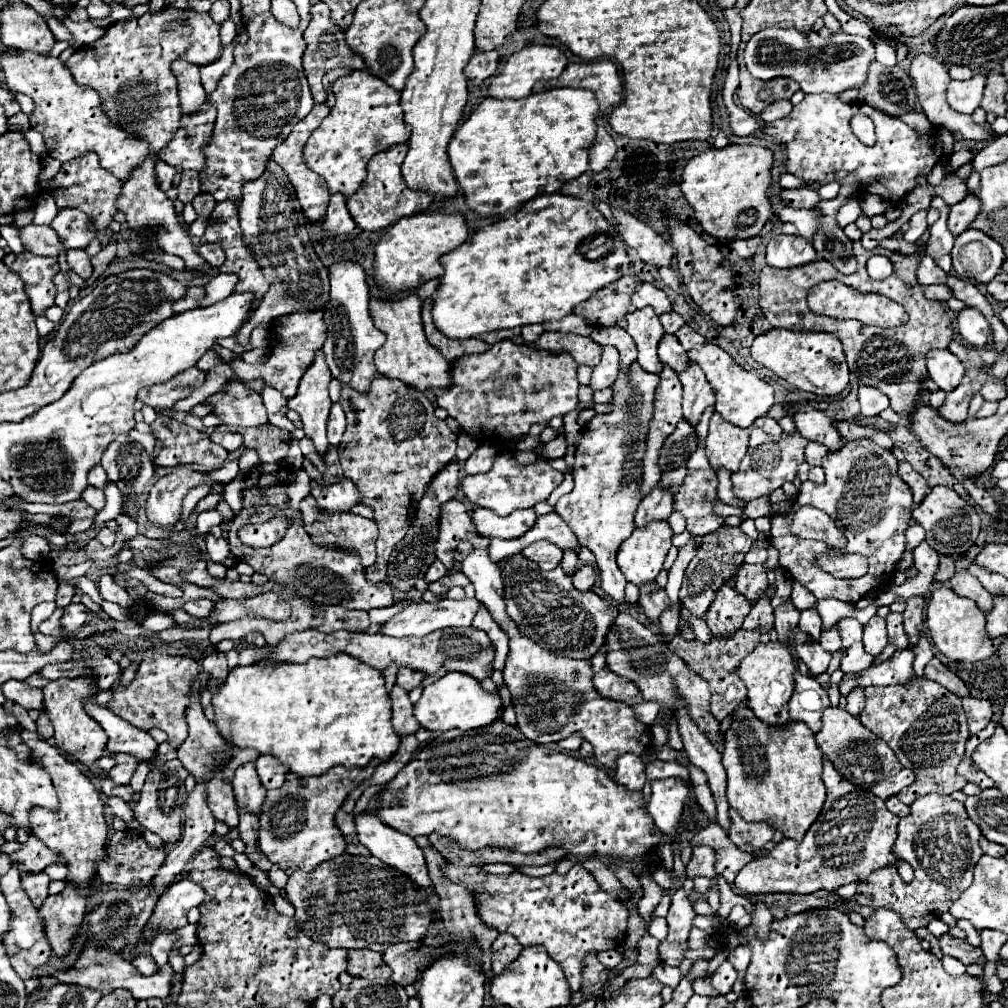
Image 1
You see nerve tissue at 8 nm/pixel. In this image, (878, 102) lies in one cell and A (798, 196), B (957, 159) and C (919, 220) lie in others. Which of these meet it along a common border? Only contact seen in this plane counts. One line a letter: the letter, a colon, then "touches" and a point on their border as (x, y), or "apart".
A: apart
B: apart
C: apart

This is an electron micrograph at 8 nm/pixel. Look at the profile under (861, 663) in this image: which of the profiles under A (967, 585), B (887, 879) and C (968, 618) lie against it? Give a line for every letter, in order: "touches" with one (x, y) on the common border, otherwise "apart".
A: apart
B: apart
C: apart

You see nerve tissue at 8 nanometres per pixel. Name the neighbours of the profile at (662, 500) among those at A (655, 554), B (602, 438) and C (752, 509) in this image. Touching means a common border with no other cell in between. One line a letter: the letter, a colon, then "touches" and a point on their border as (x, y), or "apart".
A: touches (650, 521)
B: touches (636, 509)
C: apart

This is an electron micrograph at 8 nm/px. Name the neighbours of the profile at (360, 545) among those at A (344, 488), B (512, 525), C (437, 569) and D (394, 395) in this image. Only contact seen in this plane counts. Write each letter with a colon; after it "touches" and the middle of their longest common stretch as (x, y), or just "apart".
A: touches (324, 509)
B: apart
C: apart
D: touches (374, 543)

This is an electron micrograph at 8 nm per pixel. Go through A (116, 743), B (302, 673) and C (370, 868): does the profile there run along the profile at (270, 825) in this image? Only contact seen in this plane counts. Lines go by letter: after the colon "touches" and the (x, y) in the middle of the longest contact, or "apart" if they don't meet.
A: apart
B: touches (335, 766)
C: touches (316, 865)

